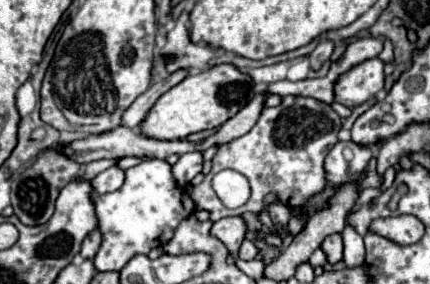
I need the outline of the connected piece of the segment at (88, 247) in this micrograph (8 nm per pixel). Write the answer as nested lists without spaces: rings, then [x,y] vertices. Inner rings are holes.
[[[94,229],[94,231],[82,241],[82,251],[80,251],[80,255],[82,255],[84,259],[94,259],[94,255],[96,255],[98,249],[100,249],[100,241],[102,241],[100,231]]]

